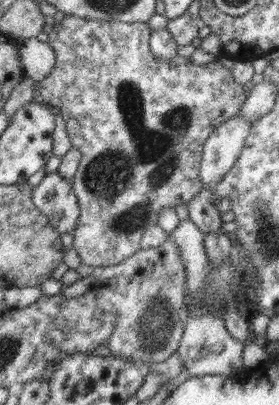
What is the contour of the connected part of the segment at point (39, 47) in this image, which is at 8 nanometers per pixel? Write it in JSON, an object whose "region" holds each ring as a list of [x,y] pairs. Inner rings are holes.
{"region":[[[17,38],[17,43],[24,76],[31,77],[36,84],[49,76],[56,65],[54,49],[49,42],[39,41],[38,38]]]}

